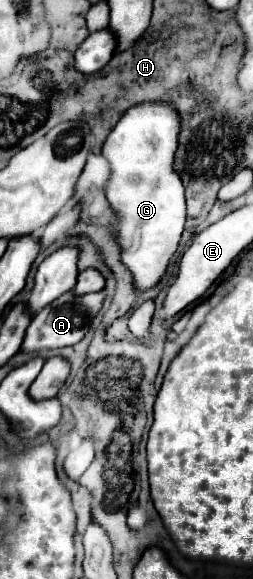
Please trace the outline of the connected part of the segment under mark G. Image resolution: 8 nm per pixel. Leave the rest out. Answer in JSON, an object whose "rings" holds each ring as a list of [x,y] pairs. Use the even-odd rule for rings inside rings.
{"rings":[[[144,102],[130,108],[108,134],[102,156],[110,164],[110,178],[104,186],[104,194],[112,206],[116,216],[114,234],[116,242],[122,248],[120,262],[132,274],[132,286],[136,292],[146,292],[154,288],[166,274],[170,258],[174,256],[186,220],[186,200],[184,200],[184,186],[174,172],[174,152],[178,148],[178,132],[180,132],[180,118],[178,112],[170,102]]]}

